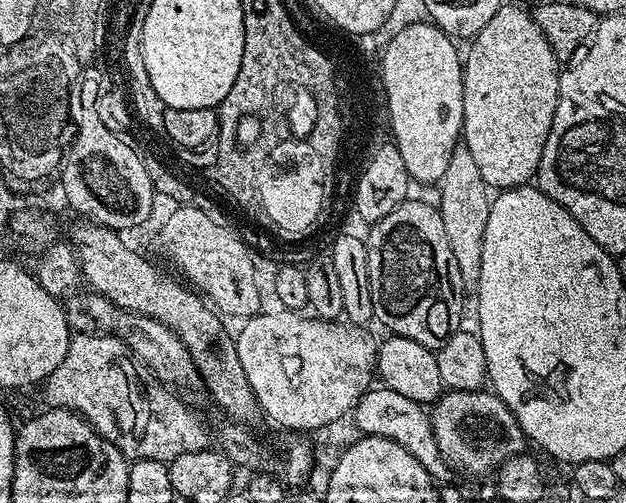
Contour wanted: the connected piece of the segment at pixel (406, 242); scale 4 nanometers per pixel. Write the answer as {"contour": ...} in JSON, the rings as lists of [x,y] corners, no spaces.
{"contour":[[[414,200],[403,201],[388,215],[384,215],[384,219],[373,222],[369,226],[370,237],[365,238],[374,321],[390,329],[386,331],[395,337],[412,339],[412,343],[420,343],[420,347],[437,351],[440,347],[444,347],[444,343],[448,343],[451,333],[459,332],[464,290],[460,267],[456,267],[452,246],[448,243],[448,235],[444,231],[444,219],[440,219],[433,204],[425,205],[422,201]]]}

